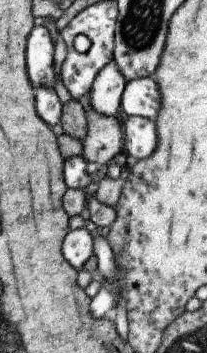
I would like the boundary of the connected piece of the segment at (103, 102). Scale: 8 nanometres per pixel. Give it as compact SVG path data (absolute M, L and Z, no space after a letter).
M114 60L108 61L98 73L88 91L90 107L104 117L119 117L120 98L125 81Z

